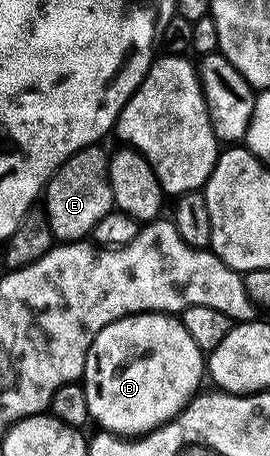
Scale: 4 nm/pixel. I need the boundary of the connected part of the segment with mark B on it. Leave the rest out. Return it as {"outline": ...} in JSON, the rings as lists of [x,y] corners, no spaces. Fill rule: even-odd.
{"outline":[[[140,312],[137,316],[124,316],[111,322],[111,326],[103,326],[103,330],[95,334],[95,342],[91,342],[83,377],[89,419],[94,425],[98,424],[98,429],[112,432],[114,436],[136,438],[154,432],[185,409],[198,395],[201,379],[204,381],[206,376],[206,357],[176,315]]]}

